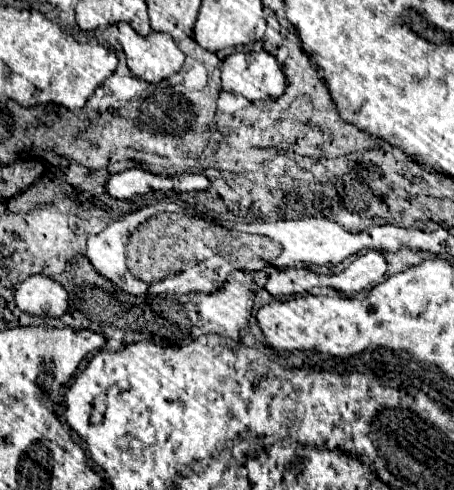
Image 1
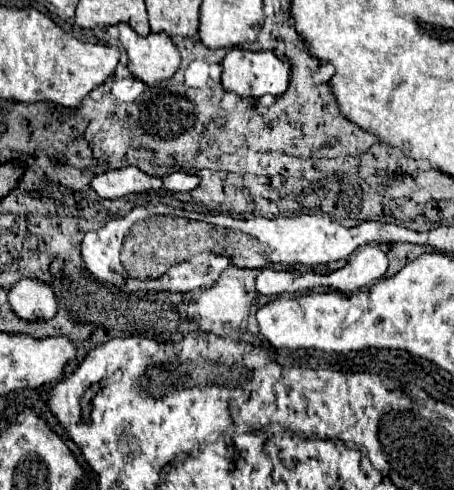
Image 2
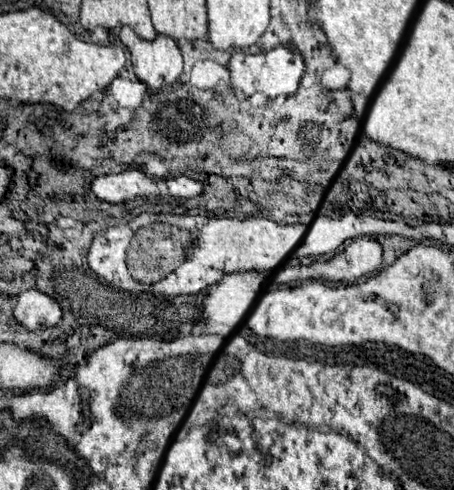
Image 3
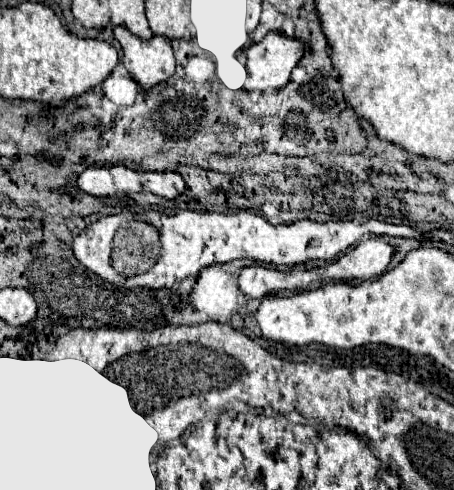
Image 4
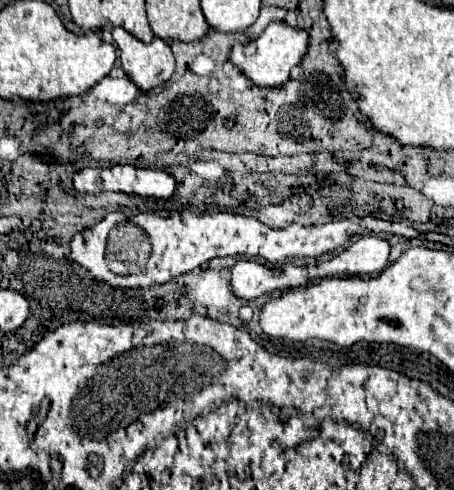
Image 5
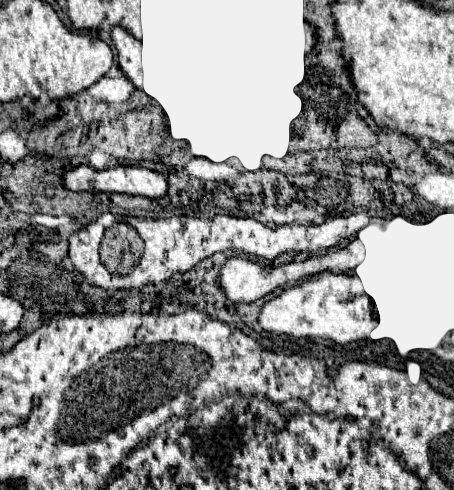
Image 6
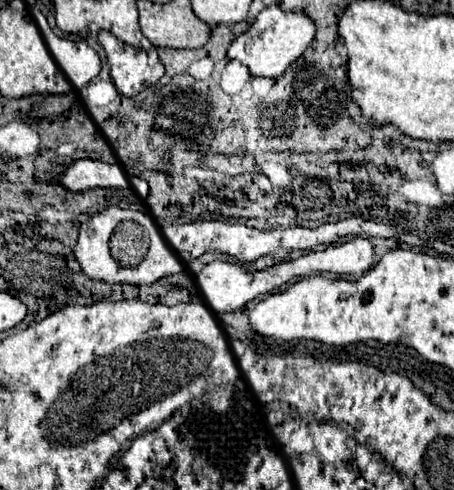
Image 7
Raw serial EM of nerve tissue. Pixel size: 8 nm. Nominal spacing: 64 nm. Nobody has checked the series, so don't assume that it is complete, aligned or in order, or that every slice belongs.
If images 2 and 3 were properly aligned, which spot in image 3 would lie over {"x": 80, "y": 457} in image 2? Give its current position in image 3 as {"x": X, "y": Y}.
{"x": 93, "y": 463}

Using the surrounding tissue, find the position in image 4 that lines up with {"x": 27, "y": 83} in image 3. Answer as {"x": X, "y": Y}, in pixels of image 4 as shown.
{"x": 22, "y": 80}

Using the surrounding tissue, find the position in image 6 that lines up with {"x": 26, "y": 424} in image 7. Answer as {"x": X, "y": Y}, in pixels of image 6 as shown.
{"x": 22, "y": 426}

